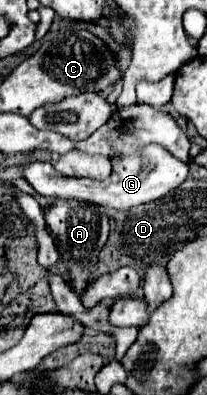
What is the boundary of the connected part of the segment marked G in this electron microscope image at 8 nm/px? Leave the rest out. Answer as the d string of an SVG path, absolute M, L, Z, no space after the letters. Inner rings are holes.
M151 145L143 147L135 157L117 157L113 159L113 173L107 181L87 181L87 179L71 179L63 177L53 169L51 163L31 163L25 171L25 179L33 185L37 193L47 197L51 203L57 199L77 199L91 201L95 205L103 205L109 209L131 209L135 205L143 205L163 197L165 193L177 189L189 175L189 165L167 153L163 147L155 145L155 153L151 153ZM143 163L149 163L149 169Z

